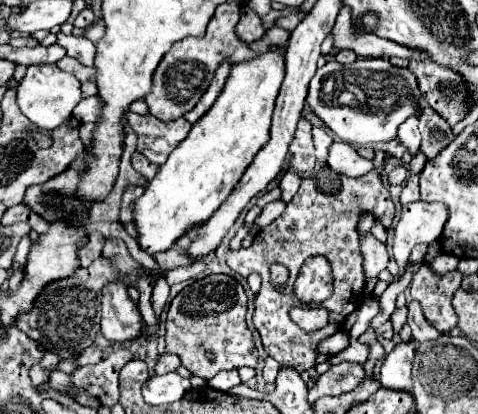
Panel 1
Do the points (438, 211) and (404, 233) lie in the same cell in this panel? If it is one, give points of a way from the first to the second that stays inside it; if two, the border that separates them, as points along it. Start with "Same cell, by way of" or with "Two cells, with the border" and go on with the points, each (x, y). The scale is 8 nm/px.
Same cell, by way of (425, 216)

